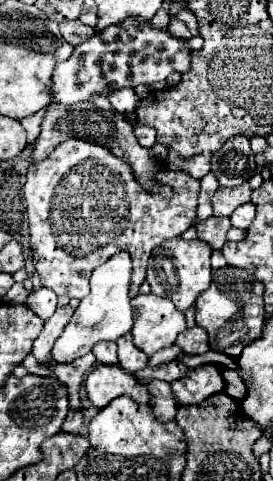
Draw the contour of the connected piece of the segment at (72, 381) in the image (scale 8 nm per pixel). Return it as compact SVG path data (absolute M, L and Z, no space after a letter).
M90 352L71 363L58 365L51 364L53 361L52 356L50 356L43 362L43 364L49 366L58 379L68 386L68 393L70 394L68 397L69 404L75 410L80 410L81 402L78 395L80 386L84 381L84 377L87 373L86 371L97 363L96 357Z

